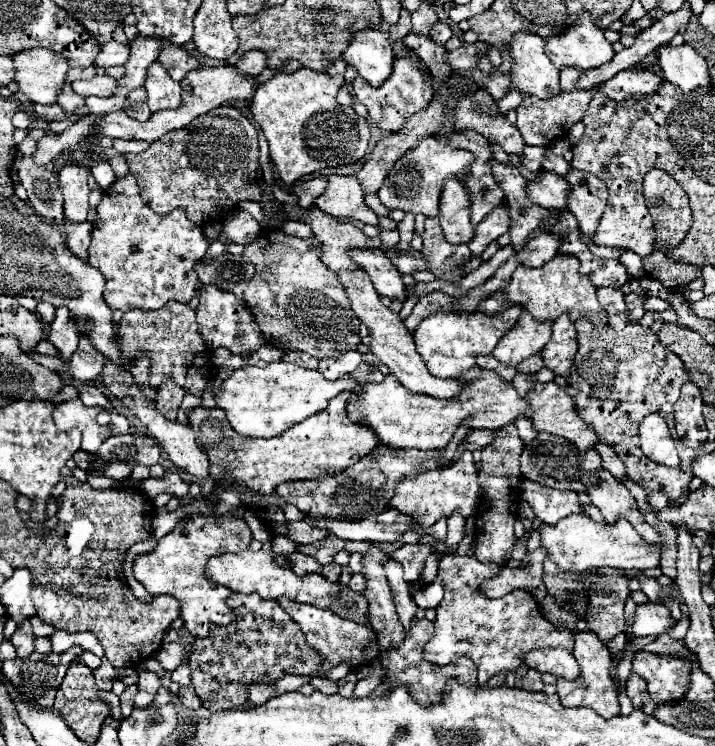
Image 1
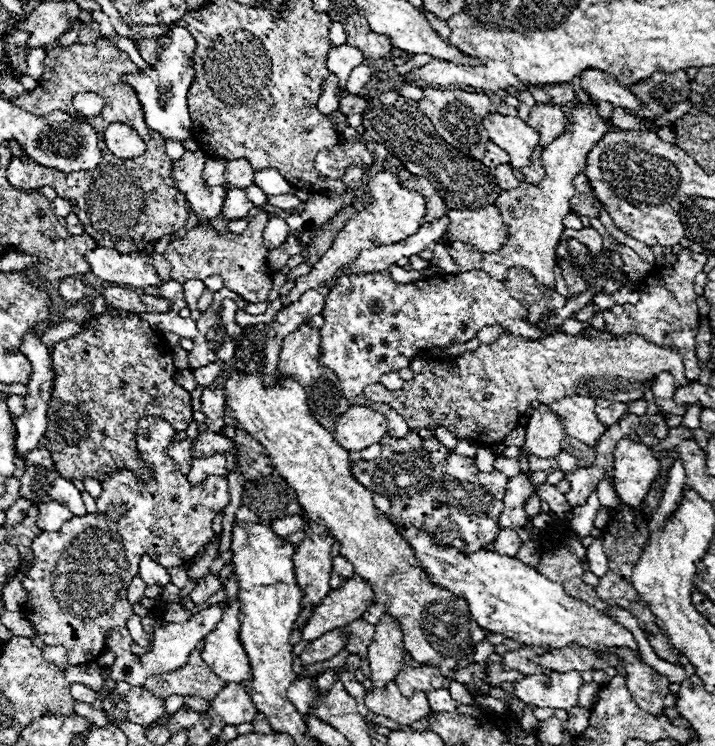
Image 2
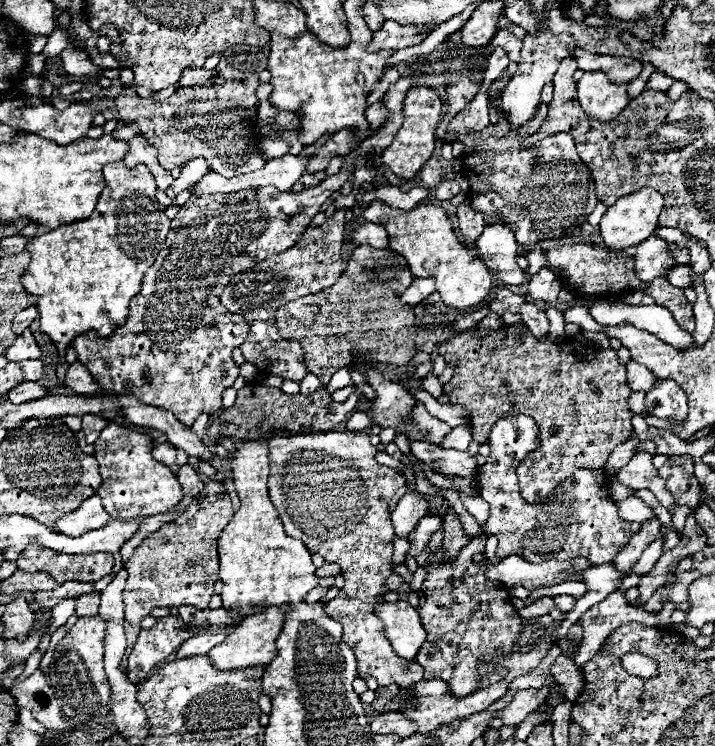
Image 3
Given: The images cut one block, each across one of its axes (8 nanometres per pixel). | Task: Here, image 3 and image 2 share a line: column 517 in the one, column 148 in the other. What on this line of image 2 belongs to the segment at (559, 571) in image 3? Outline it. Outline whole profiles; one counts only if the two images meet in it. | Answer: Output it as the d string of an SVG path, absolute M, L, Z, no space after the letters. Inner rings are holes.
M144 554L140 558L140 570L138 576L148 584L148 586L166 586L170 582L170 574L166 568L162 568L160 564L156 564L148 554Z

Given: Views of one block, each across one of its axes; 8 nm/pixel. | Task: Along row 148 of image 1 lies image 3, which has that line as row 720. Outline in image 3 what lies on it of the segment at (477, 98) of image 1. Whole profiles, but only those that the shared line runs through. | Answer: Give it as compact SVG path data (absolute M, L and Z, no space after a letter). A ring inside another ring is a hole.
M548 676L548 684L544 688L540 688L540 690L524 690L524 692L518 692L514 696L514 700L504 710L500 710L500 712L494 714L494 718L496 716L502 718L506 726L518 726L520 722L524 722L524 718L530 712L538 710L538 706L544 704L544 700L546 700L546 696L550 692L550 682L554 682L552 676Z

